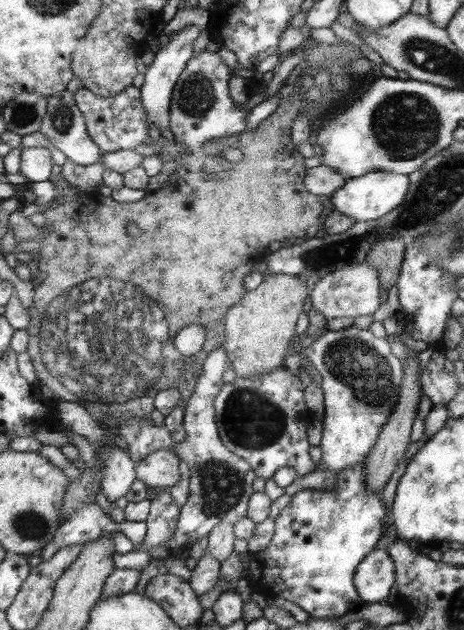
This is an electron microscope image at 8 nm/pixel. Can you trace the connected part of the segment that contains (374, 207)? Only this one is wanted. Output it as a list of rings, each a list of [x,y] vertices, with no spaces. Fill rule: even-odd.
[[[377,171],[362,177],[346,179],[344,185],[335,190],[329,197],[333,211],[339,212],[353,222],[375,221],[390,213],[396,206],[402,204],[408,190],[408,176]]]

